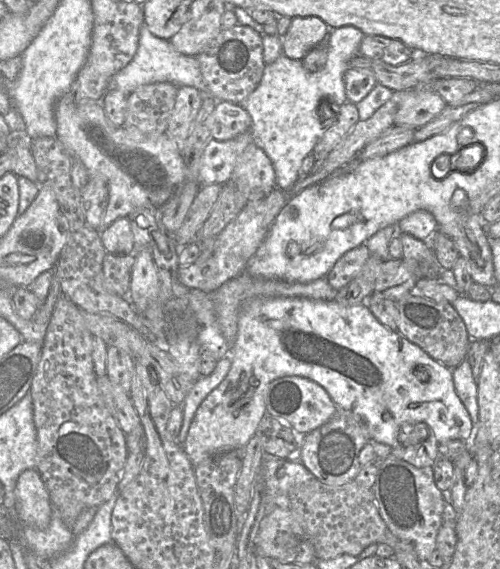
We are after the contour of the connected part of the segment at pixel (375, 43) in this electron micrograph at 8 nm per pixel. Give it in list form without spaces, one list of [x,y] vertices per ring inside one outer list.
[[[364,35],[359,55],[377,59],[389,65],[404,64],[414,58],[415,52],[403,42],[377,35]]]

